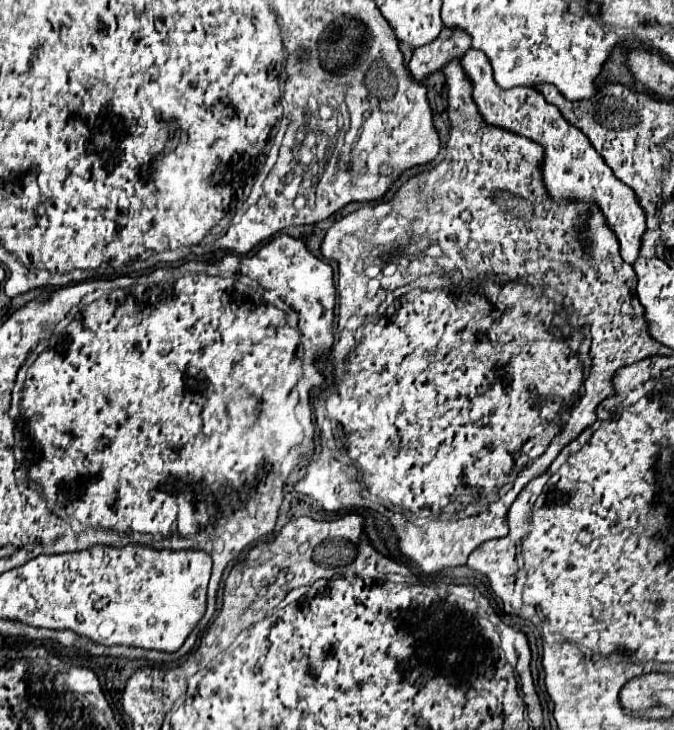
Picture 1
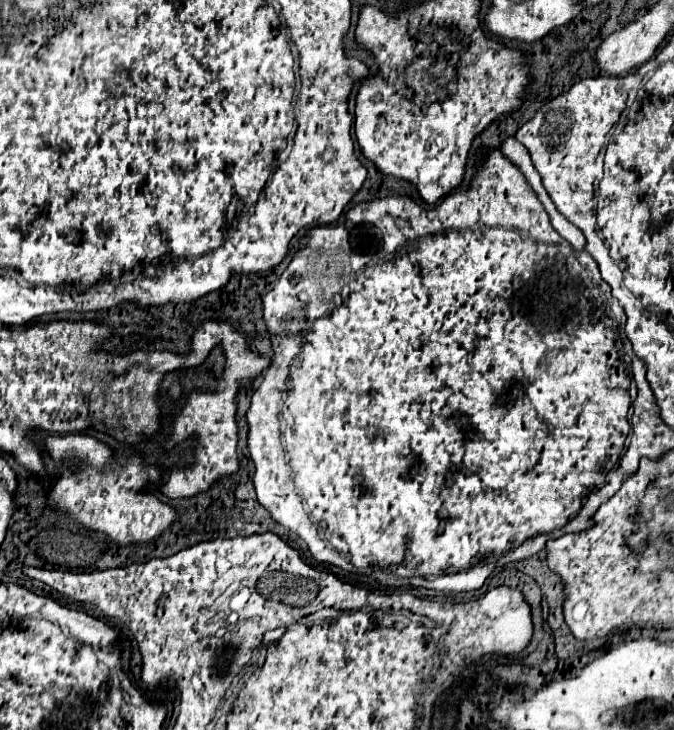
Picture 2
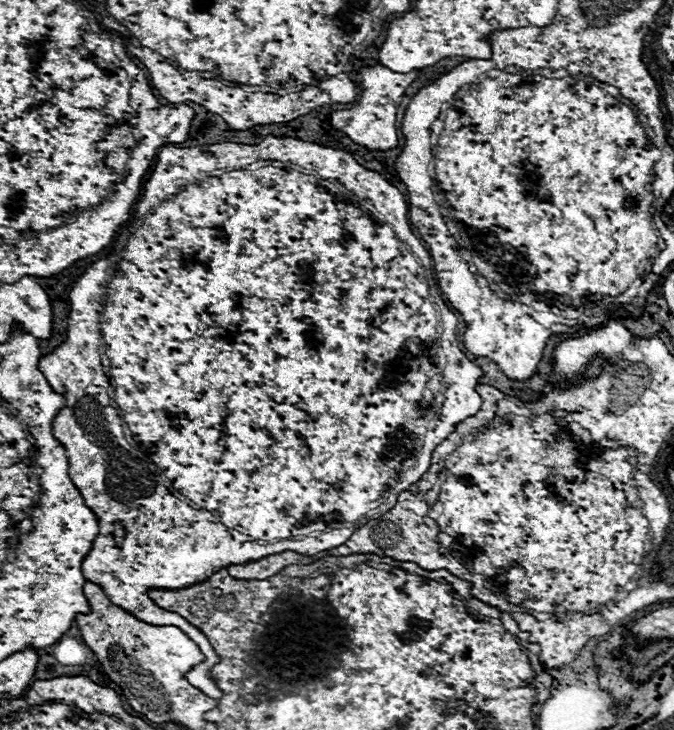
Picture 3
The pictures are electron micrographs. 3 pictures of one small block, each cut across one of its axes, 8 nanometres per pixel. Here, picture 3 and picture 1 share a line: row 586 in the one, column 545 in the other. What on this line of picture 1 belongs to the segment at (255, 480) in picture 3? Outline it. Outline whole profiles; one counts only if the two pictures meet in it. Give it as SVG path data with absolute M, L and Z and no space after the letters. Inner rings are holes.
M474 48L468 50L466 58L462 58L462 68L466 70L466 76L472 82L472 100L476 102L482 120L486 124L514 132L518 136L526 136L538 142L540 146L544 146L542 176L544 176L544 186L548 194L554 200L576 200L576 198L596 200L608 220L608 226L616 232L622 258L628 264L634 264L634 260L638 258L638 250L640 250L640 236L646 230L642 208L638 206L634 192L622 186L622 182L618 182L614 174L610 174L608 166L602 162L602 156L594 150L594 146L590 146L590 140L580 130L570 126L558 114L556 106L544 102L542 96L534 92L532 88L522 86L522 88L502 90L494 82L492 66L482 52Z

